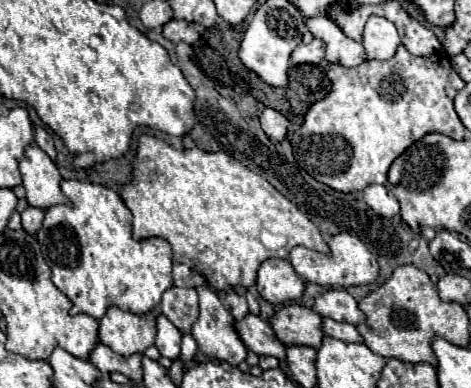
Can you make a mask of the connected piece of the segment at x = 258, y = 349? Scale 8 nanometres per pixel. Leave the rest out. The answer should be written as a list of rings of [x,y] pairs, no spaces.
[[[246,315],[242,321],[236,321],[236,331],[242,343],[256,355],[272,355],[286,359],[286,345],[276,339],[276,333],[268,321],[262,321],[258,315]]]

